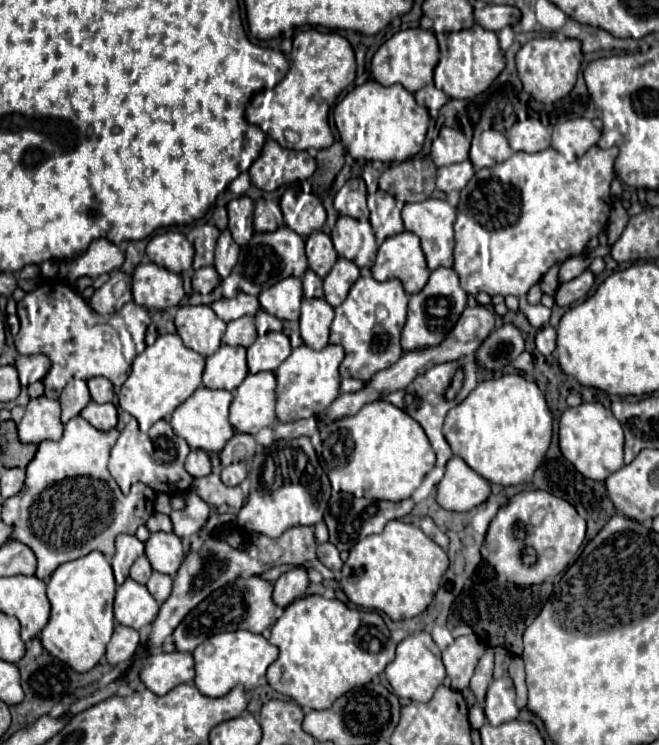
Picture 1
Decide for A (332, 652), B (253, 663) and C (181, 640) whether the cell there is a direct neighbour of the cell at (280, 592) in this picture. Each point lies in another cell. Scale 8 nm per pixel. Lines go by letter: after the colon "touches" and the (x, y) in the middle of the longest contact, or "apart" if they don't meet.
A: touches (293, 600)
B: apart
C: touches (272, 597)

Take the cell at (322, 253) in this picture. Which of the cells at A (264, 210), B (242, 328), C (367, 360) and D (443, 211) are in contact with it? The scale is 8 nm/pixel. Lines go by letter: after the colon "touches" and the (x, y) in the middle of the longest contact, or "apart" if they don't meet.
A: apart
B: apart
C: apart
D: apart

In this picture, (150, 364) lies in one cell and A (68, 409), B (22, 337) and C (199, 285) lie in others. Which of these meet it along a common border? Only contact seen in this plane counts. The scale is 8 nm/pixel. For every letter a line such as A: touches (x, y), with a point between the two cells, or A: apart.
A: apart
B: touches (124, 381)
C: apart

